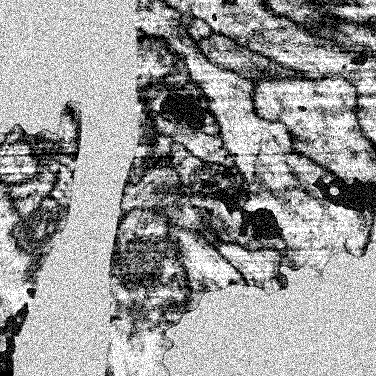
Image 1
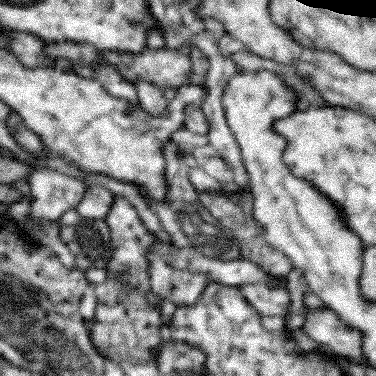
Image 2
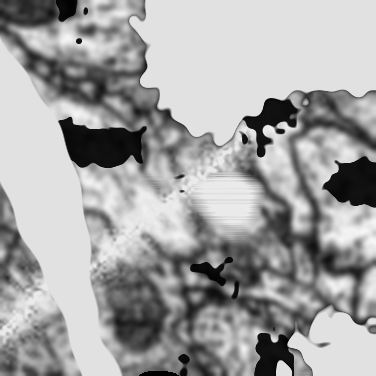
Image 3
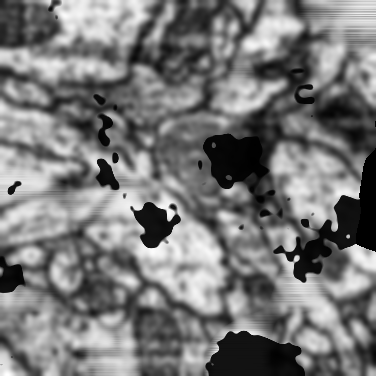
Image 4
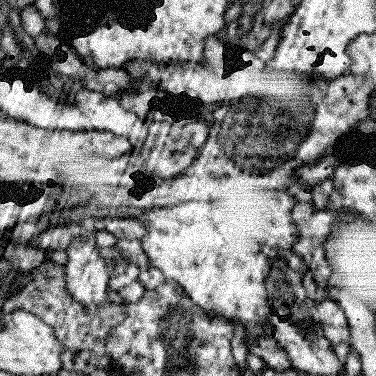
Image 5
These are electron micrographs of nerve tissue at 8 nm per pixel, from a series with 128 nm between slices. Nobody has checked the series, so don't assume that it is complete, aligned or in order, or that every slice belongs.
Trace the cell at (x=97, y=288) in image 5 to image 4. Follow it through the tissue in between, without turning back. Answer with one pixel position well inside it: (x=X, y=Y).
(x=66, y=275)

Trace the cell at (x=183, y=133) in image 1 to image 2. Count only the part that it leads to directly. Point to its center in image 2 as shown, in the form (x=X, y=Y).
(x=214, y=166)

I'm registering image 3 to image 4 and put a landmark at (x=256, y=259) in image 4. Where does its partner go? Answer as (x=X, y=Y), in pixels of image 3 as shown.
(x=246, y=235)

